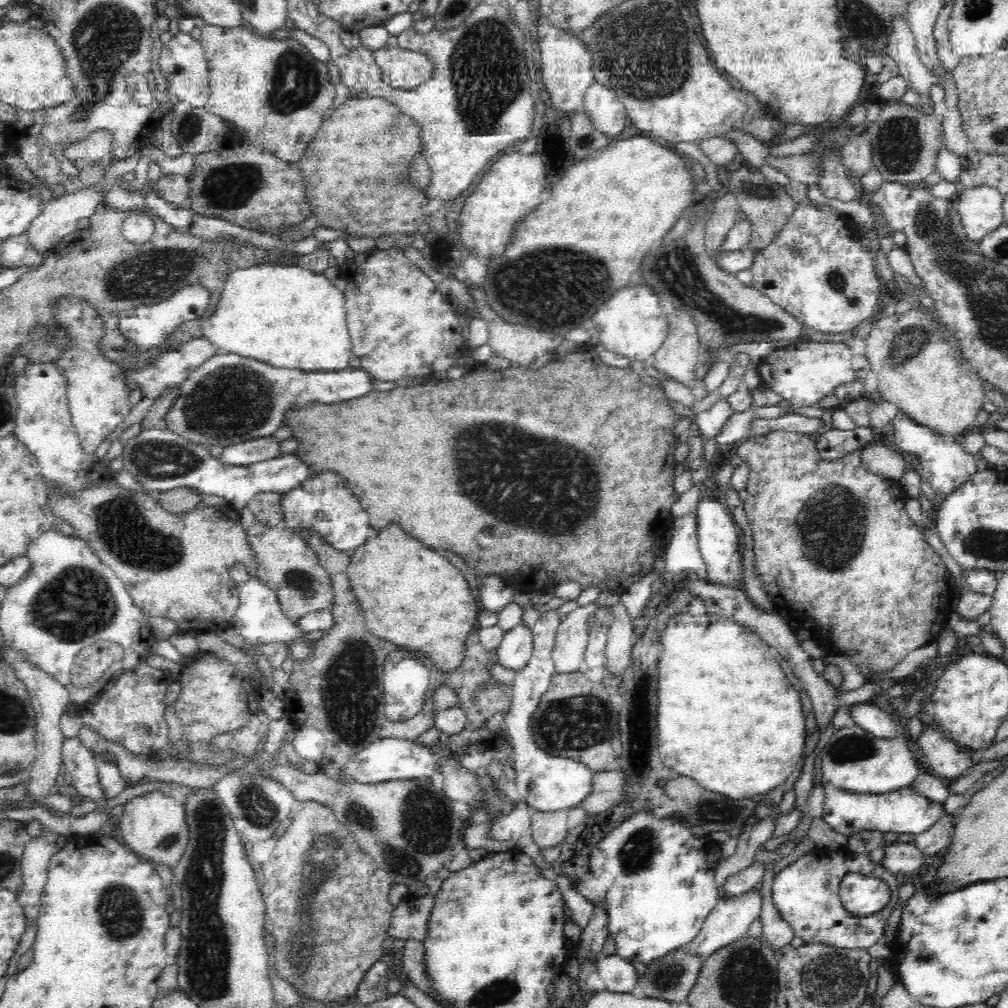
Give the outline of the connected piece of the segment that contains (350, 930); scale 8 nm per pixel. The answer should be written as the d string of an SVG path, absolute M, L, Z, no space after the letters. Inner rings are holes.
M312 800L304 801L304 804L294 814L290 814L289 819L288 828L279 837L270 859L262 865L260 871L260 877L262 878L262 884L260 885L261 901L264 903L263 928L267 934L274 937L274 968L276 968L278 977L292 984L292 986L296 985L298 993L310 995L322 1004L342 1004L355 997L358 986L362 984L366 974L372 970L374 962L378 962L382 958L382 954L386 950L382 947L382 943L387 939L385 928L389 925L392 916L392 906L386 900L386 892L374 890L376 882L378 882L374 872L379 867L357 845L352 833L337 821L334 813L326 805Z

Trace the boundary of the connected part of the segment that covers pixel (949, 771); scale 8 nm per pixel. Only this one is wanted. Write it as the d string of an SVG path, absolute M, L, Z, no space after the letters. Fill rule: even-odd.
M926 727L917 738L920 749L923 751L923 760L928 762L932 776L943 779L947 783L958 781L968 774L974 766L972 758L952 742L944 741L938 733Z

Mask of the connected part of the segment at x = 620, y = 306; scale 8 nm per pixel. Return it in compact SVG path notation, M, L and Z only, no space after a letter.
M643 284L620 288L594 314L595 337L606 350L638 362L650 363L669 333L666 315L660 308L660 297Z

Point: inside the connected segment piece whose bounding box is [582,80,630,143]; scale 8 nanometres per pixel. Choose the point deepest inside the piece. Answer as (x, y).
(608, 115)

